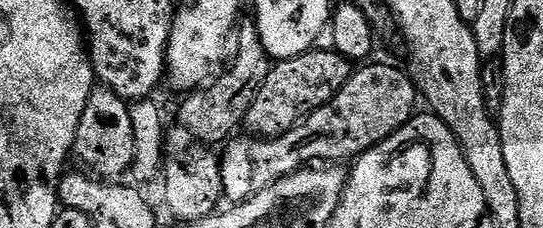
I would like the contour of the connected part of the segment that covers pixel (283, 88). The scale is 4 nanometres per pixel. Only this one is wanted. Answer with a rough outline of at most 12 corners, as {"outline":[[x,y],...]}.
{"outline":[[312,48],[276,61],[249,108],[261,138],[333,100],[352,59]]}

